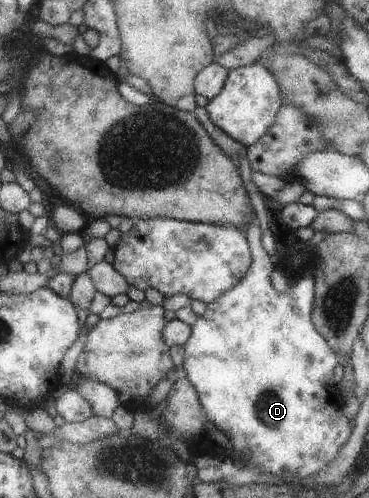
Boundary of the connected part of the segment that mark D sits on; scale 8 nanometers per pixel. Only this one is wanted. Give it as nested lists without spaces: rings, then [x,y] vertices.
[[[251,214],[247,223],[243,226],[245,237],[251,254],[251,263],[242,278],[232,287],[224,292],[218,299],[205,306],[204,312],[191,324],[190,334],[181,344],[183,350],[183,363],[181,367],[185,372],[185,379],[196,389],[200,398],[201,407],[204,409],[205,418],[218,430],[221,430],[229,439],[233,451],[237,454],[239,461],[236,466],[250,467],[256,472],[265,473],[282,481],[293,479],[308,479],[324,467],[328,467],[338,456],[341,446],[347,441],[351,433],[351,421],[342,412],[341,397],[338,388],[332,378],[332,369],[339,363],[339,356],[331,350],[327,342],[314,330],[310,318],[310,309],[313,297],[313,268],[300,271],[300,277],[296,284],[286,289],[286,292],[276,292],[269,281],[272,269],[269,256],[260,245],[260,228],[256,215]]]

